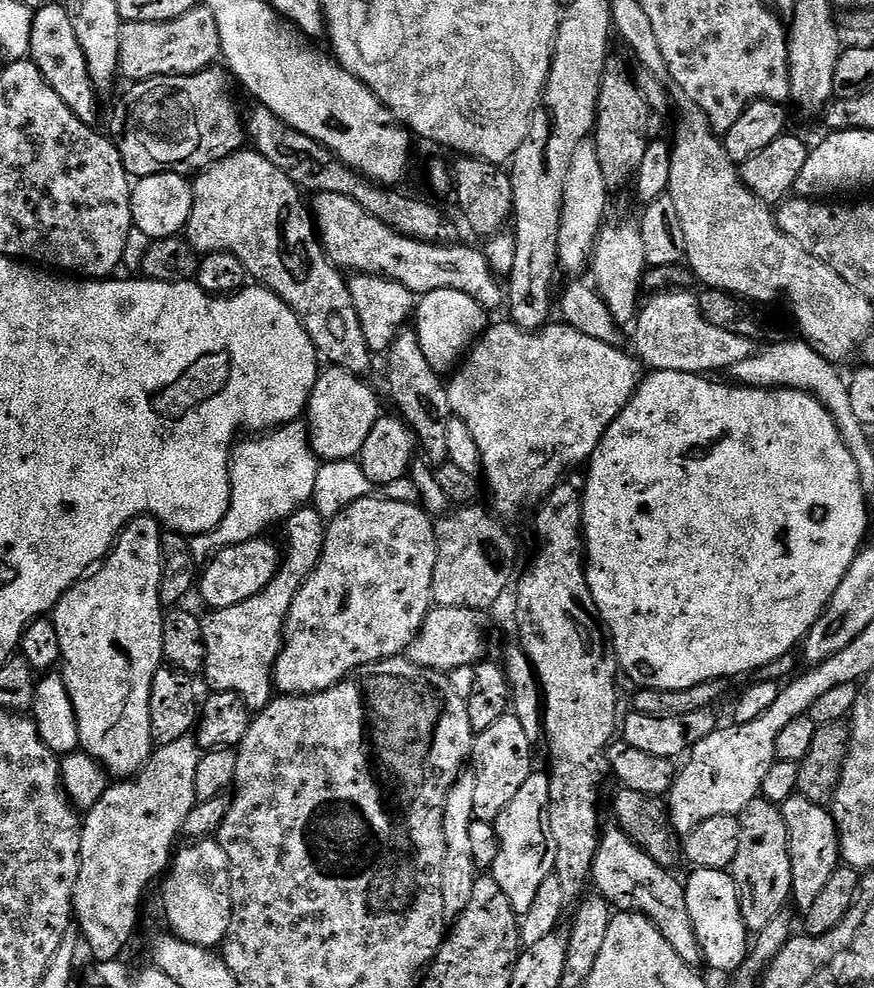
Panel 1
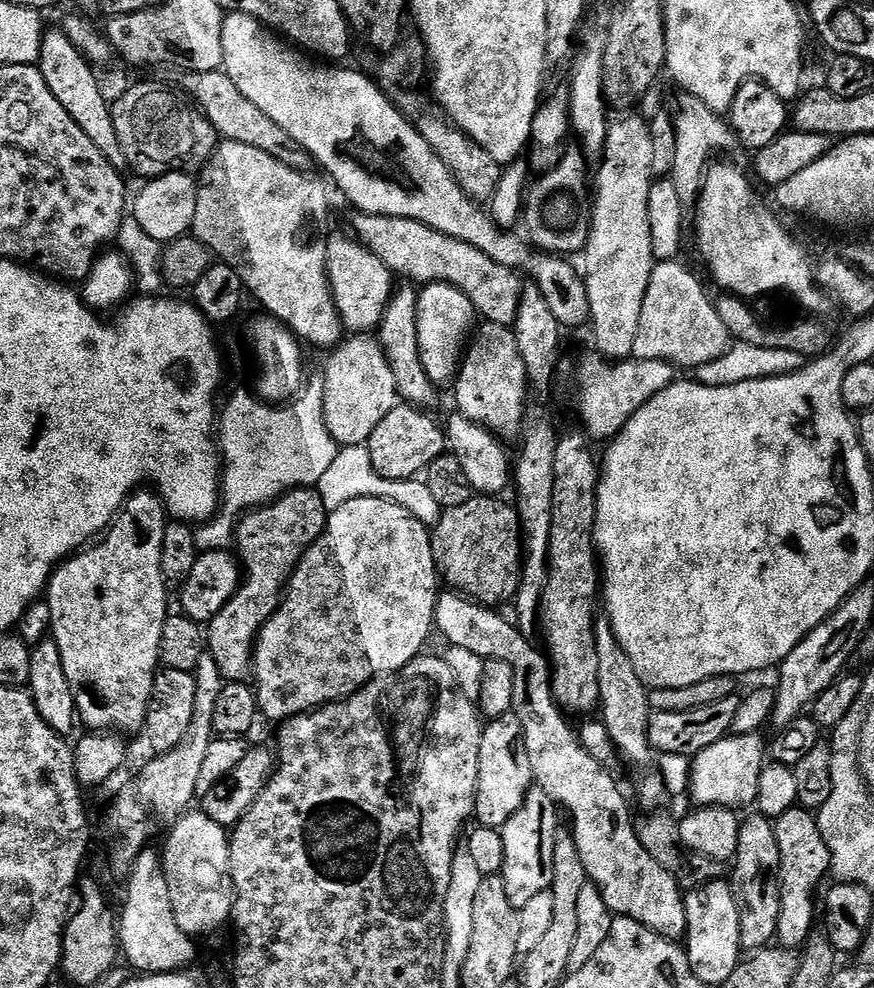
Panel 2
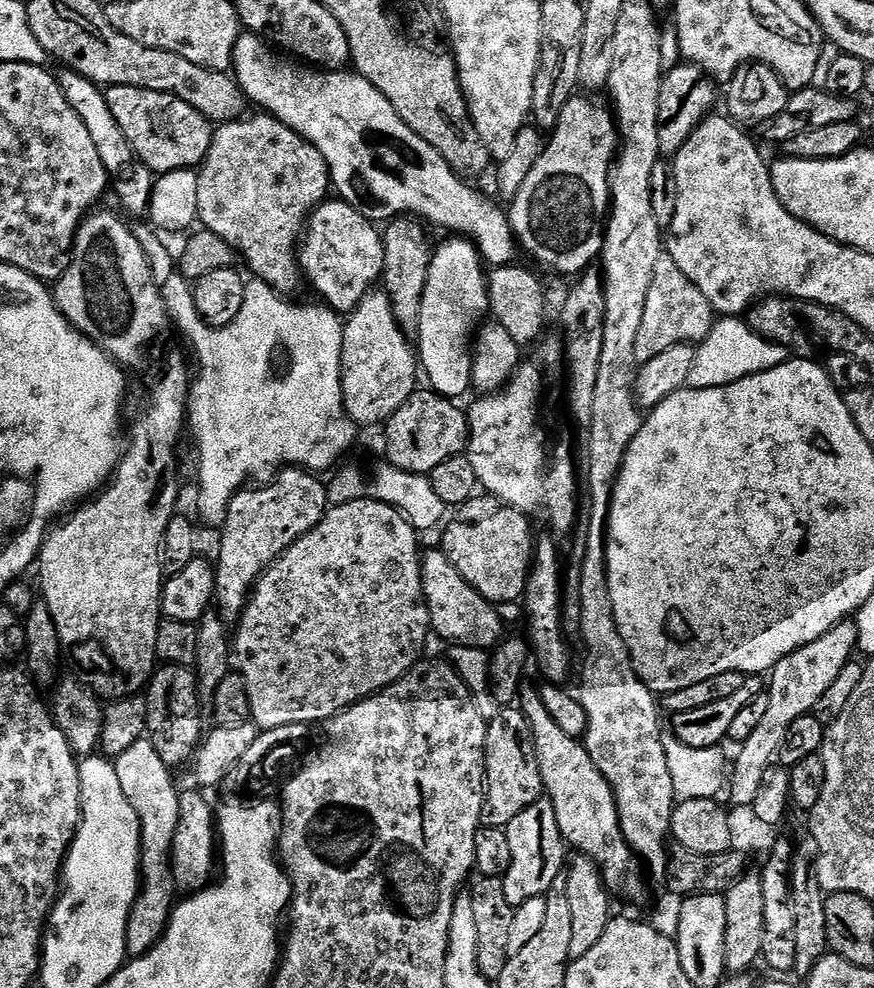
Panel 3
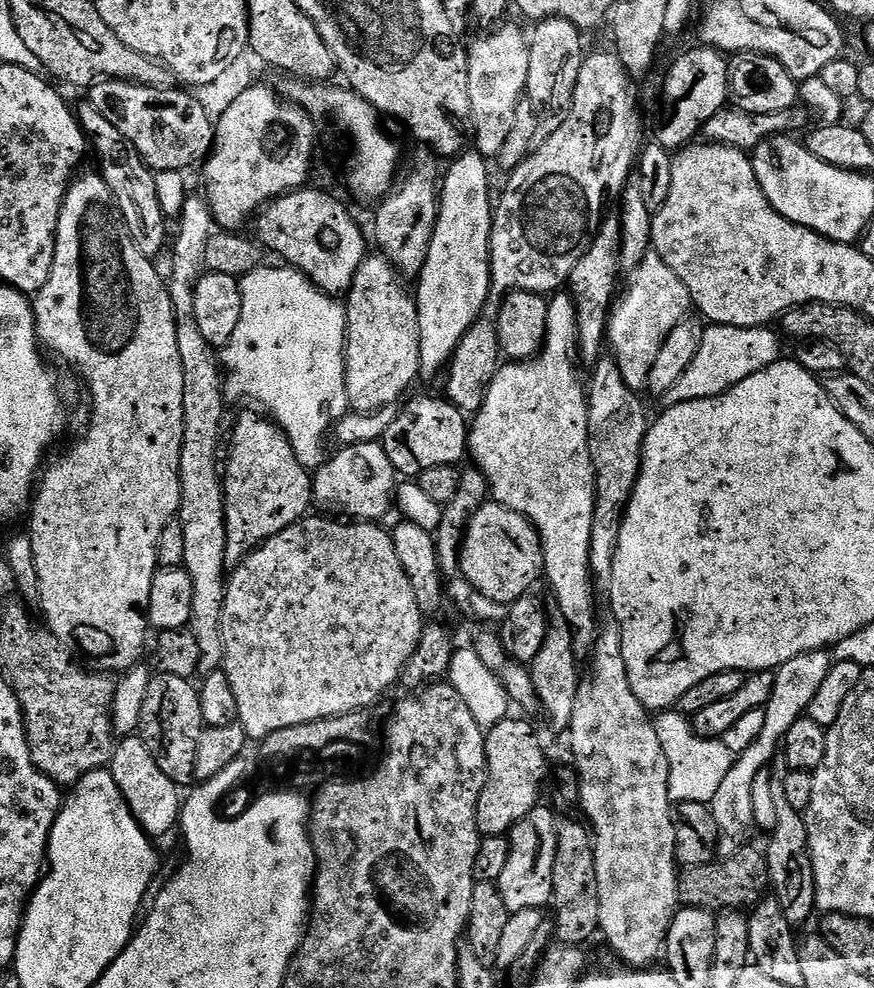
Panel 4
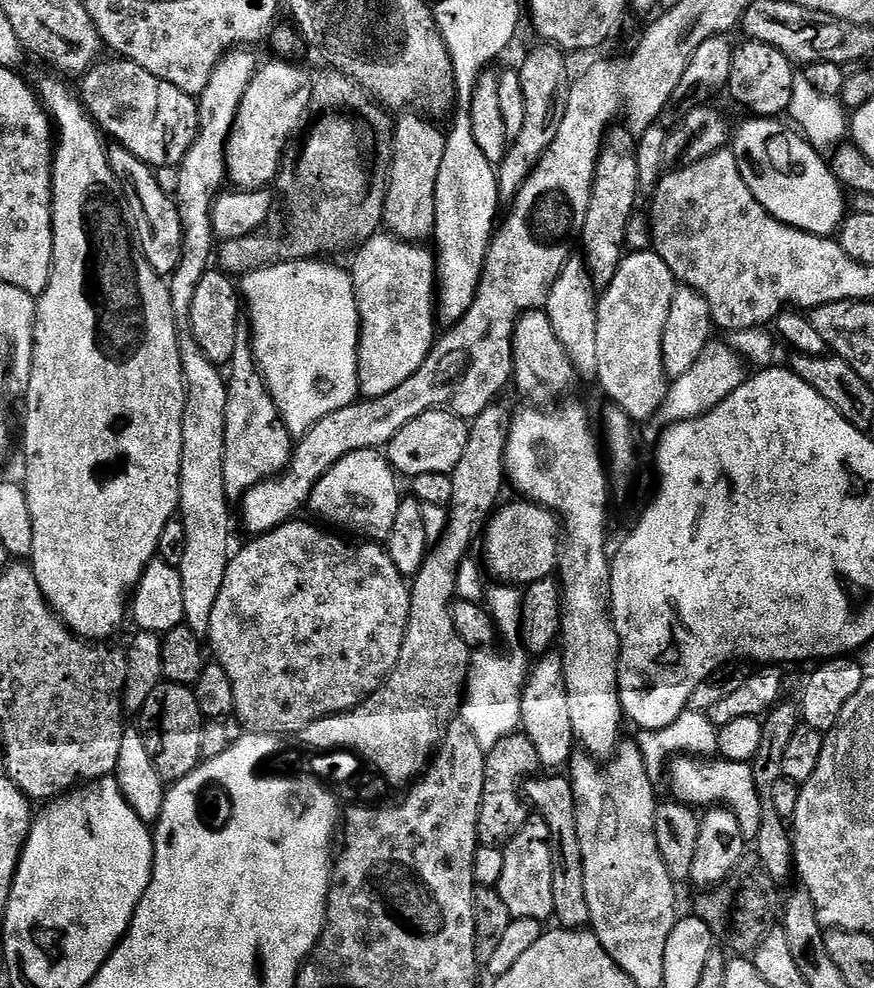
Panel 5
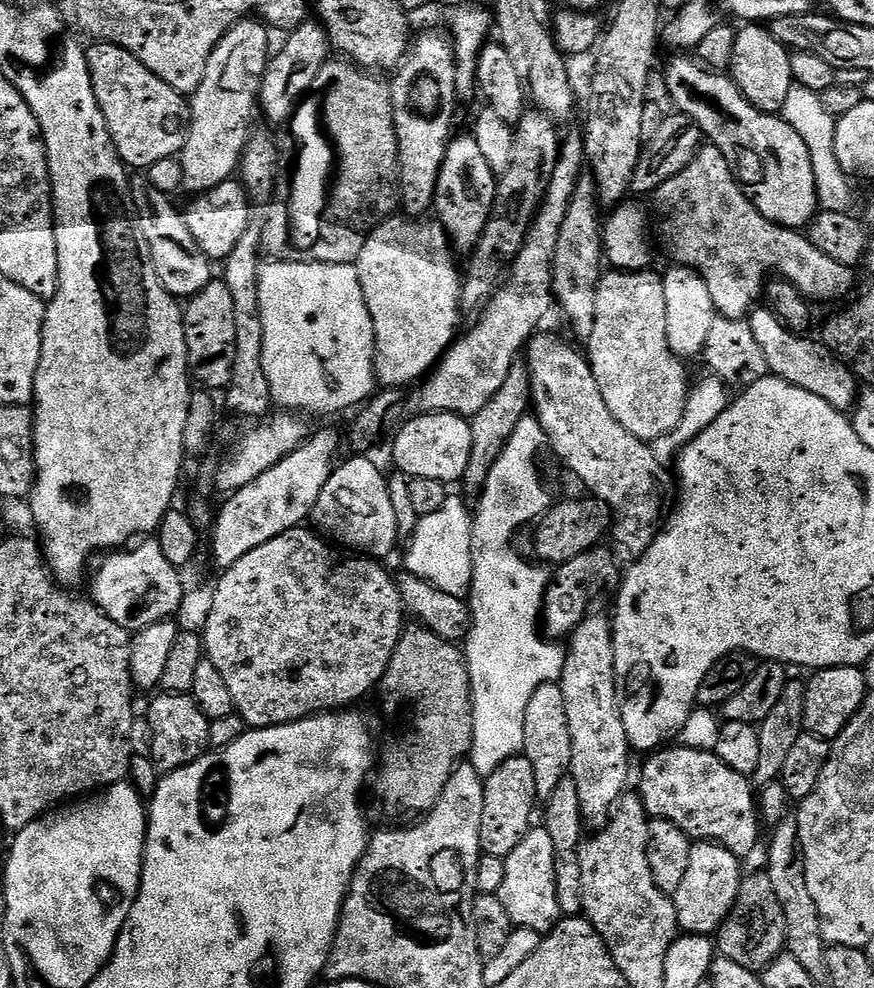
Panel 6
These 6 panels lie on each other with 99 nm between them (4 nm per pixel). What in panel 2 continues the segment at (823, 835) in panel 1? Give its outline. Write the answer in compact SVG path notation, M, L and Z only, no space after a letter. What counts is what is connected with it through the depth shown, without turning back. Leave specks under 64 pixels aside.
M799 806L786 810L786 814L782 814L774 821L774 827L776 829L776 837L778 838L778 854L780 855L780 909L778 910L778 930L776 931L775 943L782 948L790 948L793 950L800 950L805 947L808 943L809 936L812 935L814 931L814 925L812 922L817 921L818 918L818 904L816 904L812 899L816 896L816 887L823 882L824 879L829 879L832 870L832 859L830 858L830 850L826 846L826 838L822 838L822 830L818 826L815 815L807 808L801 808Z

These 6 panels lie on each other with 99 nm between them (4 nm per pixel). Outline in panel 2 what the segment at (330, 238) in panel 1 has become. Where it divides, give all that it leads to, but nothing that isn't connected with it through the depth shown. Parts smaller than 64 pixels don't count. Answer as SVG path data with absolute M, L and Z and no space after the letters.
M356 212L353 217L351 231L356 239L378 254L397 277L404 276L400 278L417 286L450 284L466 293L481 321L503 328L515 325L525 285L521 273L515 268L502 266L502 262L494 262L494 258L482 254L478 246L450 238L417 220L371 216L365 212Z

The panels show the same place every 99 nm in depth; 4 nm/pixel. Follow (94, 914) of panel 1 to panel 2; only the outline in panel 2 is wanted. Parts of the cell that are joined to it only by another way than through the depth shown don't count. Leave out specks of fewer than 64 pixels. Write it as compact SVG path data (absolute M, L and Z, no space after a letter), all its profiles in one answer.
M209 652L198 660L193 672L195 678L194 711L191 724L182 742L174 751L159 753L145 764L144 768L118 792L108 814L113 832L118 835L112 850L112 866L121 874L129 873L136 857L150 843L154 834L154 814L156 817L173 822L193 805L195 801L200 767L206 758L207 747L215 737L213 730L215 703L225 686L225 679Z

